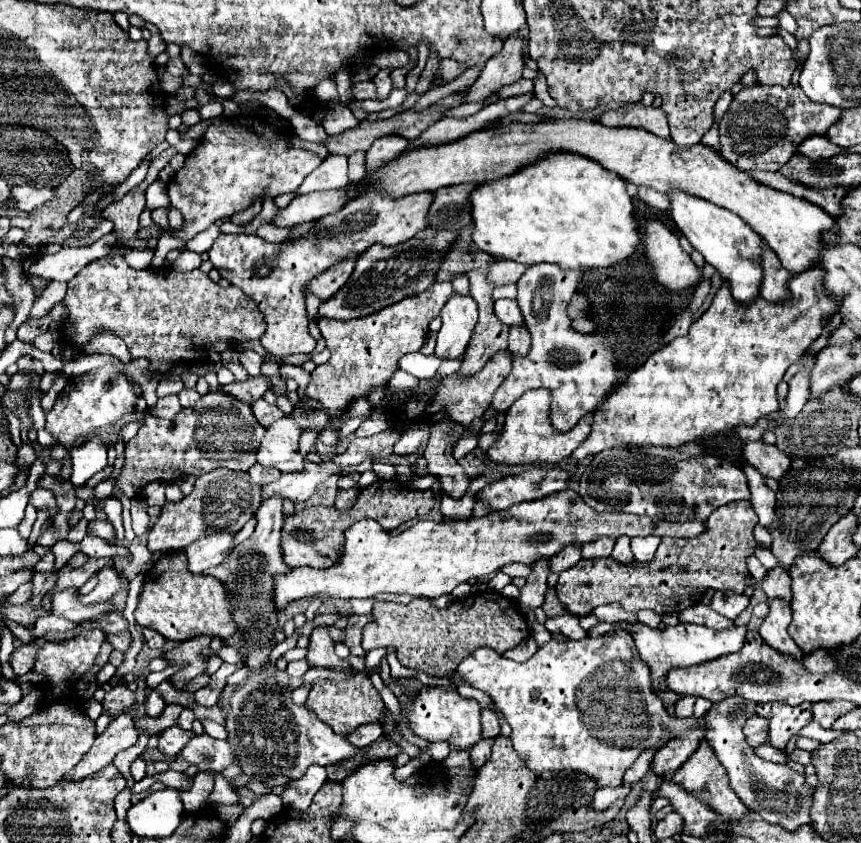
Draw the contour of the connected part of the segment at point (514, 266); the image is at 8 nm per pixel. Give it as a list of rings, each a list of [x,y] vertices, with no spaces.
[[[497,260],[489,272],[487,272],[487,282],[493,286],[503,286],[503,284],[515,284],[527,268],[519,262],[513,260]]]

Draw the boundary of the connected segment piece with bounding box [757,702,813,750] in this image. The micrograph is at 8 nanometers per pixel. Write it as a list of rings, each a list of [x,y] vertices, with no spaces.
[[[811,702],[799,704],[795,708],[787,704],[757,704],[757,714],[769,720],[769,738],[771,746],[785,750],[787,742],[799,734],[803,726],[811,722]]]

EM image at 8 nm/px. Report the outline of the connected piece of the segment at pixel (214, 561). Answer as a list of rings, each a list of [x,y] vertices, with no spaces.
[[[217,532],[217,534],[199,538],[197,542],[189,544],[185,548],[187,568],[193,574],[201,574],[203,570],[211,566],[219,566],[233,546],[233,536],[235,534],[229,534],[229,532]]]

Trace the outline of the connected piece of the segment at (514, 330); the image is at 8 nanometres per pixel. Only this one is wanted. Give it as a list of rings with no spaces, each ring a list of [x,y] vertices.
[[[509,326],[509,350],[515,354],[527,354],[531,346],[531,334],[525,326]]]

